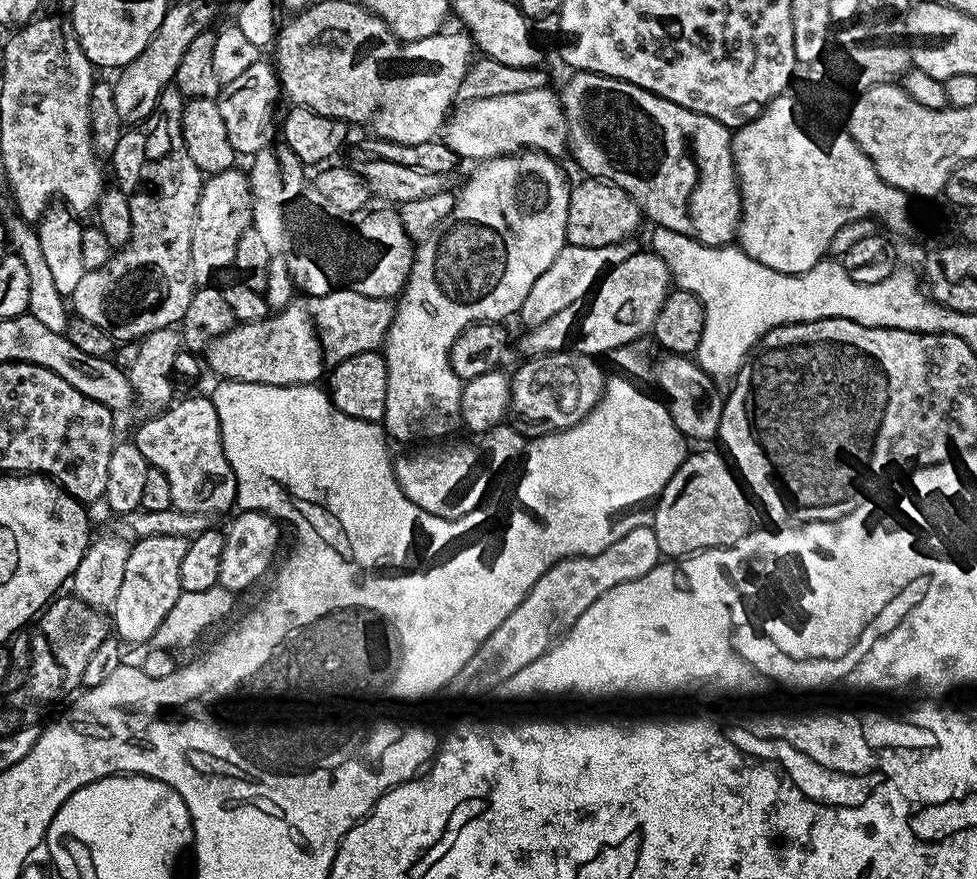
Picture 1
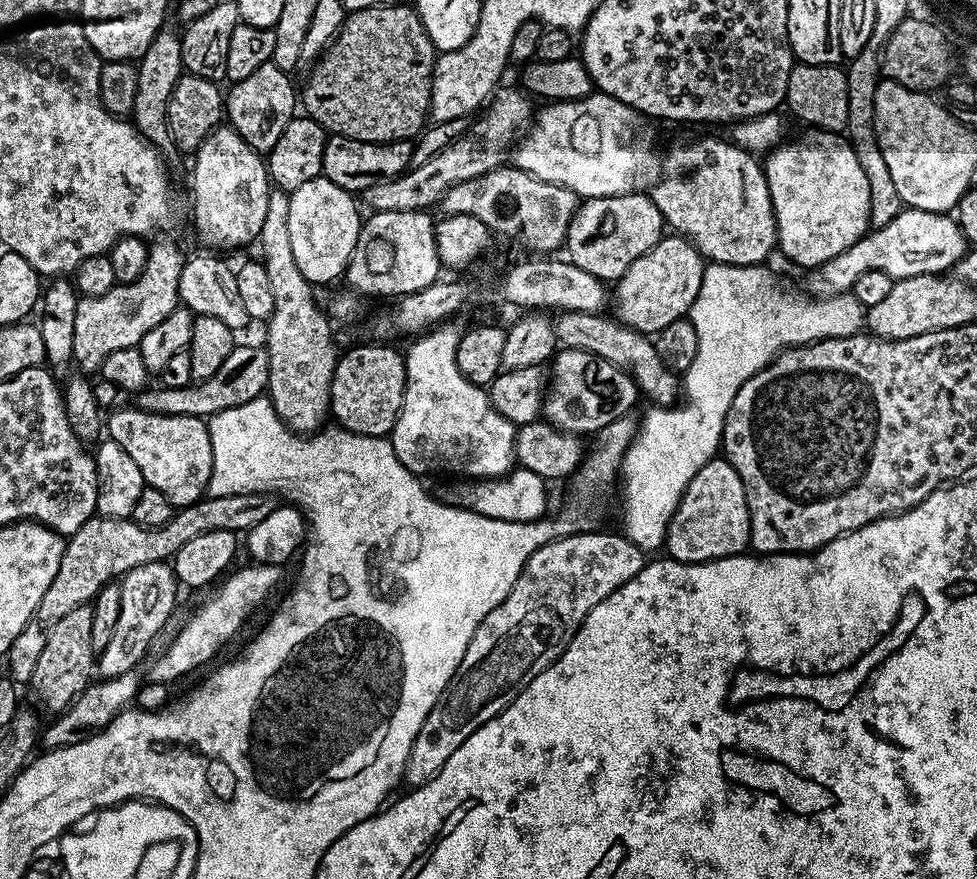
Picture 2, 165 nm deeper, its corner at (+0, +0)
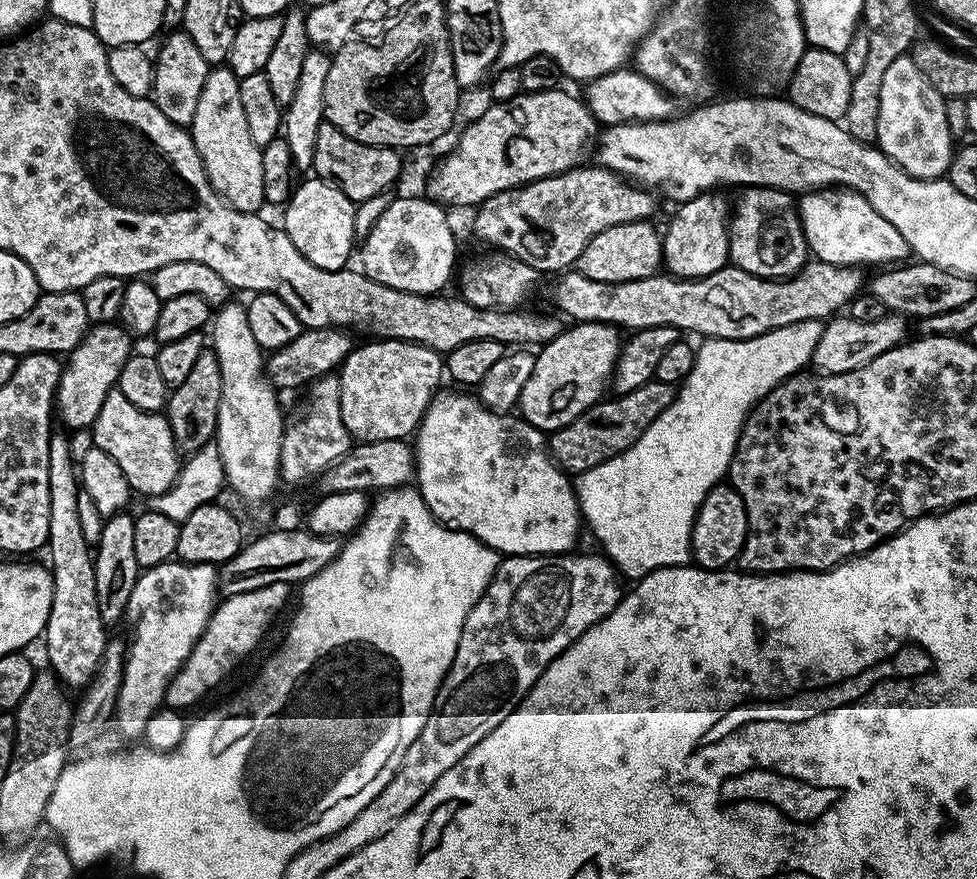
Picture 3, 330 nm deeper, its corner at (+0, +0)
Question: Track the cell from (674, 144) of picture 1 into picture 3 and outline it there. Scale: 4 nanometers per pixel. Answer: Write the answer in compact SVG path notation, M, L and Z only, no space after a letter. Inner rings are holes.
M745 187L740 201L734 204L728 221L728 258L735 267L746 270L755 276L787 278L796 275L809 263L810 253L804 231L800 225L800 214L793 193L783 192L780 188Z

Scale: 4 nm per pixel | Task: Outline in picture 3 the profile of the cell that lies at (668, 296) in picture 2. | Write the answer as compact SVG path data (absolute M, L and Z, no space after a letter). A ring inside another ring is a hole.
M720 194L695 196L693 200L683 201L672 216L668 229L663 229L664 246L663 267L671 275L682 280L697 280L703 276L722 270L729 263L728 221L730 204Z

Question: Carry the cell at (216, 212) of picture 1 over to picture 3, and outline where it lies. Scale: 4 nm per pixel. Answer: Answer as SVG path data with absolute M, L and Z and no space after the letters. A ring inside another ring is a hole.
M213 67L198 97L198 110L194 110L190 131L212 189L234 210L259 213L260 207L266 204L262 190L262 154L246 126L240 81L241 77L234 75L231 68Z

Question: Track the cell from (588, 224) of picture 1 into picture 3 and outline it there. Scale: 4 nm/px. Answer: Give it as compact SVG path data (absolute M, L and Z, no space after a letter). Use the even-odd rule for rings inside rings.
M652 220L622 222L622 226L610 226L602 234L594 234L586 242L586 250L577 258L574 268L594 282L634 282L638 278L657 275L664 259L664 246L661 233L656 232Z

